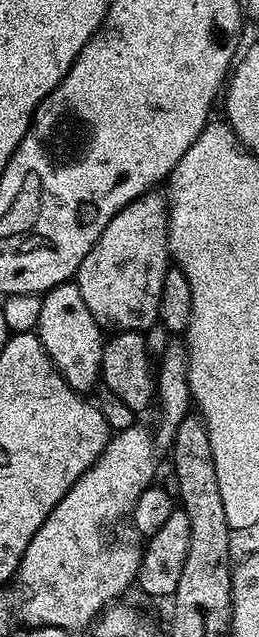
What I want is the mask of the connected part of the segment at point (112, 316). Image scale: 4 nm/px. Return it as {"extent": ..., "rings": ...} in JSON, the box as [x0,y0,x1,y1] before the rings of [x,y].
{"extent":[74,191,170,333],"rings":[[[159,191],[145,192],[134,202],[130,202],[121,212],[114,214],[102,230],[98,242],[82,258],[78,266],[74,283],[82,294],[82,302],[86,302],[86,310],[94,314],[101,329],[116,332],[143,333],[144,328],[154,325],[160,318],[160,299],[164,289],[164,279],[170,267],[170,253],[168,250],[168,210],[169,203]]]}

